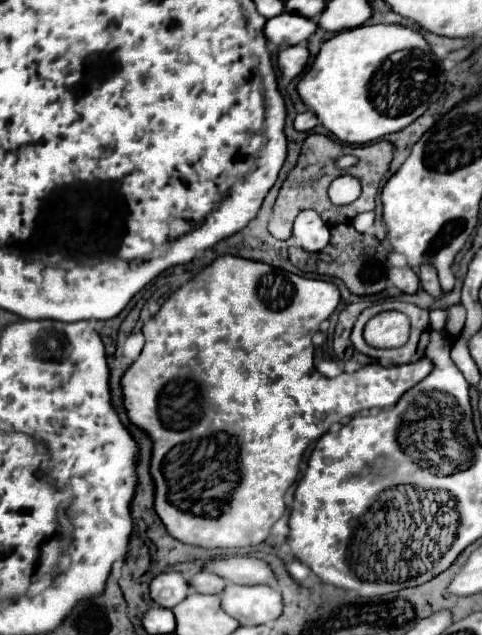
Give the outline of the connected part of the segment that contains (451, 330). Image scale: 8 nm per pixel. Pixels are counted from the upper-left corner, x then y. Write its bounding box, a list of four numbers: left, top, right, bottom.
[445,305,465,337]

